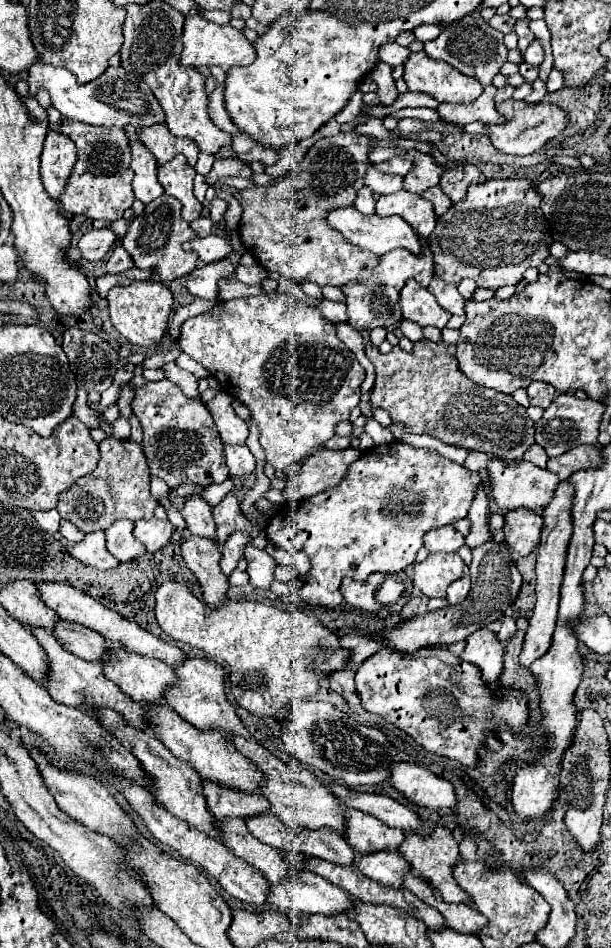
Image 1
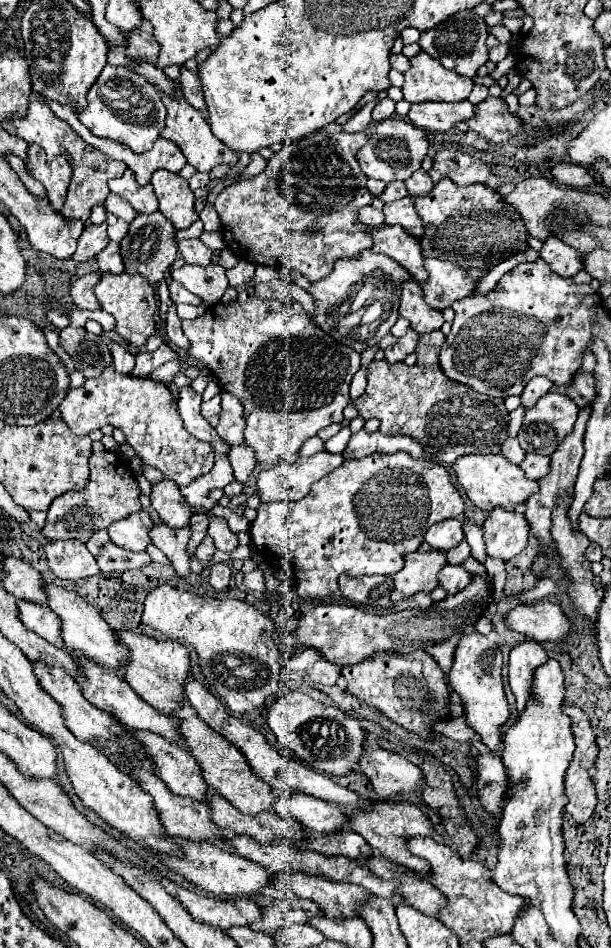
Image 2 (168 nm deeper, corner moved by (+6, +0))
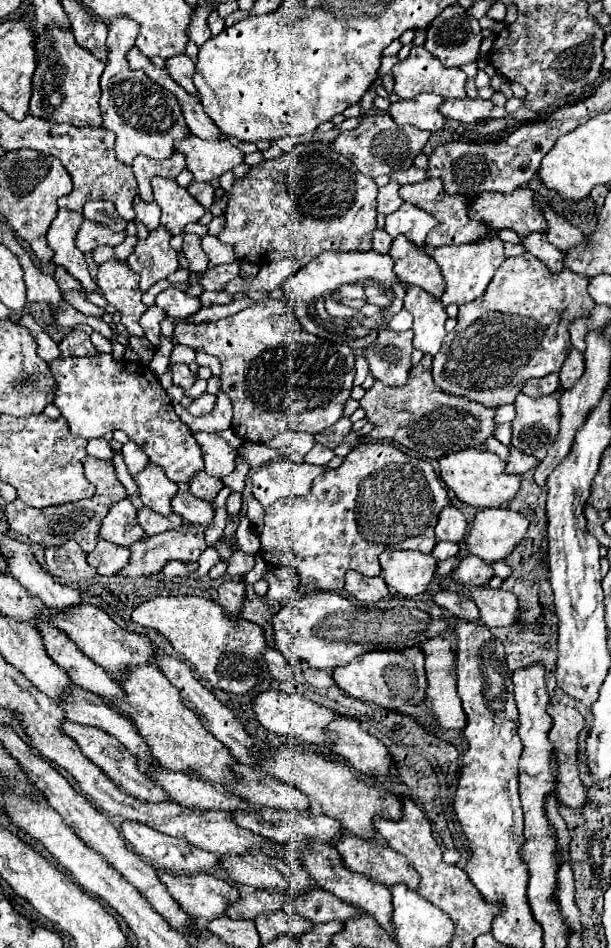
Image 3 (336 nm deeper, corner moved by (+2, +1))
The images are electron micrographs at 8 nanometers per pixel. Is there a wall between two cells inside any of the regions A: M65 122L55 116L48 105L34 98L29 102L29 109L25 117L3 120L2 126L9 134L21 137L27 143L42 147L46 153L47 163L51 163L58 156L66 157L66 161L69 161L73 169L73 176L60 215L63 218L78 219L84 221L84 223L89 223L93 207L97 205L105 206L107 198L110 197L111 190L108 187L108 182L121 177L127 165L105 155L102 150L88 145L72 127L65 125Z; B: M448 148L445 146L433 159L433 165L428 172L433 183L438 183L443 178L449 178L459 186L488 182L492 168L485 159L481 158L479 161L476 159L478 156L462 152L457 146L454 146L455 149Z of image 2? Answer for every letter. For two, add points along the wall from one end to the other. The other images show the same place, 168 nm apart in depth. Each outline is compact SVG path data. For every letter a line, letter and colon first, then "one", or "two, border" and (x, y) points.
A: one
B: one

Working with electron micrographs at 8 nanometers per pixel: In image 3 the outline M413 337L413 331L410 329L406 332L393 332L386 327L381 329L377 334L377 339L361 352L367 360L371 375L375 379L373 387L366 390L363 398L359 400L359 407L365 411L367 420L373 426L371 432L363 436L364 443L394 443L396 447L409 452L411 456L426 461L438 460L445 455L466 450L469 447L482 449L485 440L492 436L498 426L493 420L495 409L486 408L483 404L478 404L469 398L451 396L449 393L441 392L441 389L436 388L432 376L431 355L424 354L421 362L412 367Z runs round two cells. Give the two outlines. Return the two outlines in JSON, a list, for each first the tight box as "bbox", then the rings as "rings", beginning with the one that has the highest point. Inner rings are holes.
[{"bbox":[362,327,413,388],"rings":[[[386,327],[377,334],[377,339],[364,348],[362,356],[375,381],[388,388],[406,386],[411,366],[413,331],[393,332]]]},{"bbox":[359,354,498,461],"rings":[[[424,354],[421,362],[409,371],[406,386],[388,388],[382,382],[375,381],[373,387],[366,390],[363,398],[359,400],[359,407],[365,411],[367,420],[373,426],[371,432],[363,436],[364,443],[394,443],[396,447],[409,452],[411,456],[426,461],[438,460],[445,455],[466,450],[469,447],[482,449],[485,440],[492,436],[498,426],[493,420],[495,409],[486,408],[483,404],[478,404],[469,398],[451,396],[436,388],[432,376],[432,357],[429,354]]]}]

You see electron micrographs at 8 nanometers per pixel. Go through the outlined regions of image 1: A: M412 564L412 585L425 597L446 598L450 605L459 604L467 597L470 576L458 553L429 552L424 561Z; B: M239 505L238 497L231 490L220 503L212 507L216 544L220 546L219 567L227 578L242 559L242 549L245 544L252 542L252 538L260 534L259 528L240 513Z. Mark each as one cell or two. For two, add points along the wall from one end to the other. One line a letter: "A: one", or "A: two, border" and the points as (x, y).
A: two, border (466, 573), (453, 580), (446, 587), (446, 597)
B: two, border (252, 537), (242, 531), (236, 531), (219, 545)

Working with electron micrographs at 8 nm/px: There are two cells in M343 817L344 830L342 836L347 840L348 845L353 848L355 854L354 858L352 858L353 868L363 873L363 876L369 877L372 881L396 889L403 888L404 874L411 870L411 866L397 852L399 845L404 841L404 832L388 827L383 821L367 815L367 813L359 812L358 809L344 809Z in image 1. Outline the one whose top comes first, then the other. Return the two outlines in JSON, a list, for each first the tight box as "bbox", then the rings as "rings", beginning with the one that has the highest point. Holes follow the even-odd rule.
[{"bbox":[342,808,403,854],"rings":[[[346,808],[343,811],[344,830],[342,836],[353,848],[354,854],[375,853],[376,850],[395,851],[403,843],[402,830],[388,827],[367,813],[358,809]]]},{"bbox":[352,850,411,889],"rings":[[[376,850],[375,853],[356,854],[352,866],[372,881],[396,889],[403,888],[404,874],[411,870],[407,861],[395,851]]]}]

